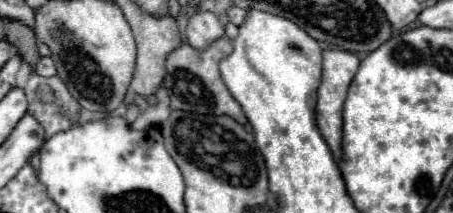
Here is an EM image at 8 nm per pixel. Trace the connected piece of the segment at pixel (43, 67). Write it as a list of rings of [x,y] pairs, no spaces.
[[[41,57],[41,61],[39,61],[37,67],[35,67],[35,73],[43,75],[43,77],[51,77],[51,75],[55,75],[57,69],[55,69],[55,63],[51,61],[51,57]]]

